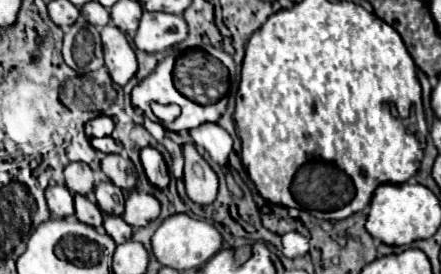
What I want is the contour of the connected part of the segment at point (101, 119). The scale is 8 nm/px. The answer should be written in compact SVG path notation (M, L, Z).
M97 116L85 124L85 134L89 138L105 138L105 136L111 136L113 128L115 124L109 116Z

